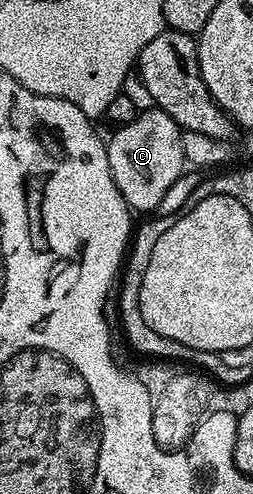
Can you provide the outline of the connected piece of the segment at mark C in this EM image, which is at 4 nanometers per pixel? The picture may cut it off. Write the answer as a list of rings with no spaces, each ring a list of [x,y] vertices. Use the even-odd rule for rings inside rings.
[[[148,106],[129,124],[119,125],[112,137],[107,137],[110,174],[133,213],[152,214],[168,196],[176,179],[186,169],[183,154],[184,132],[161,108]]]

